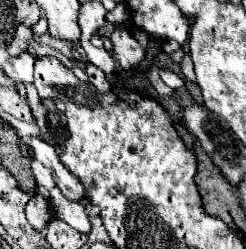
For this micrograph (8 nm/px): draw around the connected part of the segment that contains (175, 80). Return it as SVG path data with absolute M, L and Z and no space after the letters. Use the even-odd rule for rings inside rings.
M160 69L160 77L162 77L162 81L164 81L168 87L172 87L172 89L182 89L182 87L186 85L180 75L176 75L176 73L168 71L168 69Z

